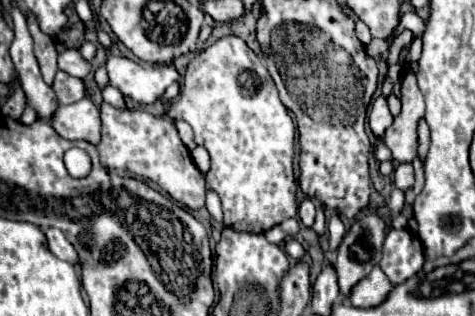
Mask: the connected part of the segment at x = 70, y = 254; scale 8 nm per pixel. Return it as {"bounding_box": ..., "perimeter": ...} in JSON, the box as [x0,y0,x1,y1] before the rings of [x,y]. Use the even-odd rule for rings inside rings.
{"bounding_box":[45,227,79,265],"perimeter":[[[55,227],[45,229],[45,237],[47,237],[47,243],[49,243],[49,251],[51,251],[55,257],[59,257],[59,259],[63,259],[63,261],[69,261],[69,263],[73,263],[73,265],[79,263],[73,245],[65,239],[65,235],[63,235],[59,229],[55,229]]]}

